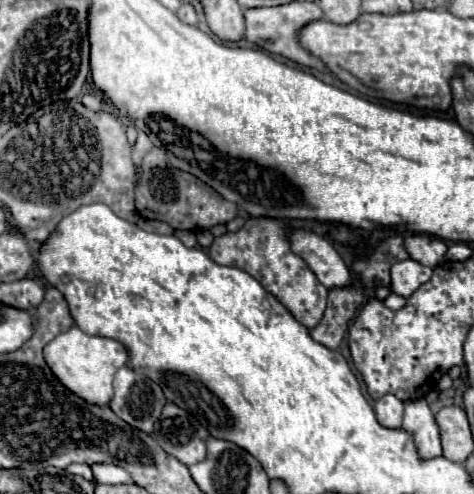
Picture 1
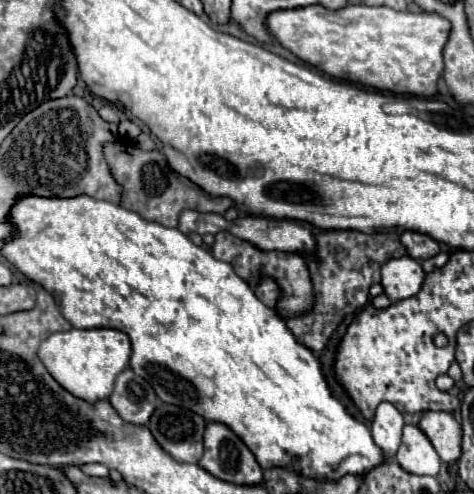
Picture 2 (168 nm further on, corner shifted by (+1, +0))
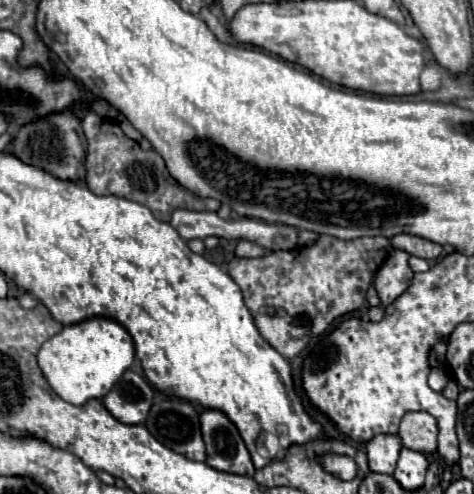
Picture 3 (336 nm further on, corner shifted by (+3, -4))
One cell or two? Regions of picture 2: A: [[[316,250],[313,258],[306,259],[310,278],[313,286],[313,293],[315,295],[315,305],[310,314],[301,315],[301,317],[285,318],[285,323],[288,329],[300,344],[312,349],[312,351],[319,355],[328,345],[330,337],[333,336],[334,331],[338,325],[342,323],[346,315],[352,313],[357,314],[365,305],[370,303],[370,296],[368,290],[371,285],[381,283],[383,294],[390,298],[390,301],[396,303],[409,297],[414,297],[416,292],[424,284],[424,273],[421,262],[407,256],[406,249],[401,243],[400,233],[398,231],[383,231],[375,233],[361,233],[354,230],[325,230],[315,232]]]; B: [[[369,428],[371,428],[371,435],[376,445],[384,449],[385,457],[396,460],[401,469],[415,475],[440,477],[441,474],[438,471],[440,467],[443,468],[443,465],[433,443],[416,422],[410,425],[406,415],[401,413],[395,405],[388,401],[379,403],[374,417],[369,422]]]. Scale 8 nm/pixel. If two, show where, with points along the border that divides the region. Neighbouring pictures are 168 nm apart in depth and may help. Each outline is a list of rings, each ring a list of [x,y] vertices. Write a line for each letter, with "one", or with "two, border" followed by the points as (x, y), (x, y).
A: two, border (406, 256), (392, 258), (381, 267), (381, 282)
B: two, border (406, 421), (402, 427), (402, 435), (394, 456), (395, 459)

